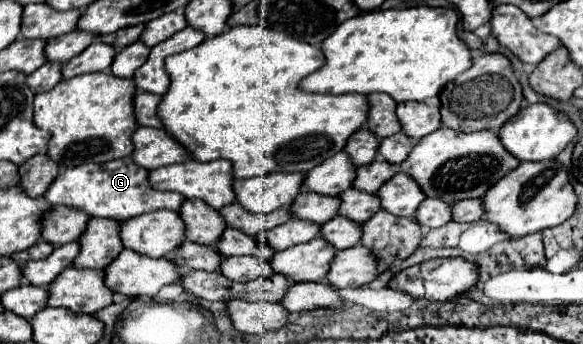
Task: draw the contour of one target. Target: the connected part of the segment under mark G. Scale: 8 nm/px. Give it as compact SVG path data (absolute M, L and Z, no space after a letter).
M129 157L113 159L109 163L87 163L79 167L71 167L65 173L57 175L57 179L47 187L43 195L45 203L73 207L89 217L105 217L115 221L125 221L135 215L151 213L157 209L171 209L177 211L185 201L183 195L169 193L169 191L155 191L149 187L147 169L137 167Z

